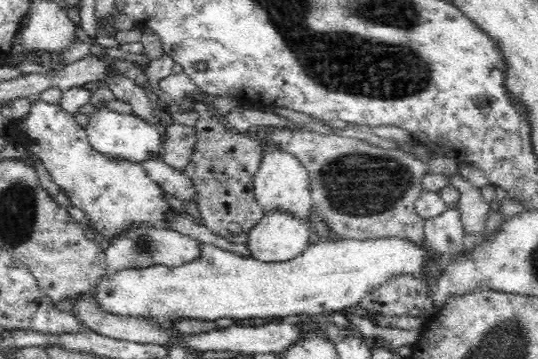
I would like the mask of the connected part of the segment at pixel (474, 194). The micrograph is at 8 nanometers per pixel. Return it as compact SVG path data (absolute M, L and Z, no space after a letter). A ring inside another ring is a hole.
M461 175L451 176L449 183L460 193L458 209L468 246L482 242L490 203L483 198L480 188L475 188Z

